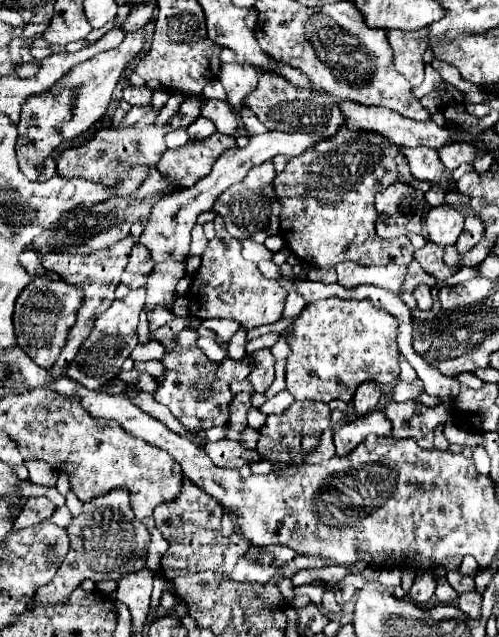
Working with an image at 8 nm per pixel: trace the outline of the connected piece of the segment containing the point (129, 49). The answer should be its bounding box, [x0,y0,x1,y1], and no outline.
[51,29,147,139]

